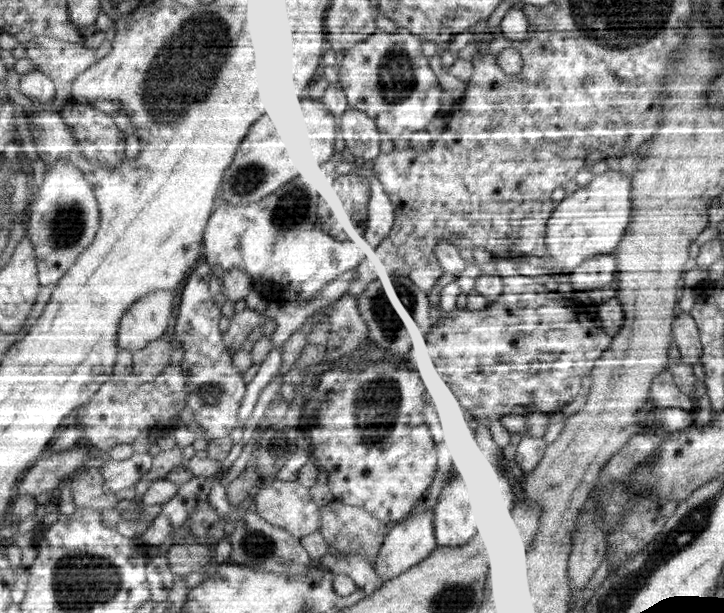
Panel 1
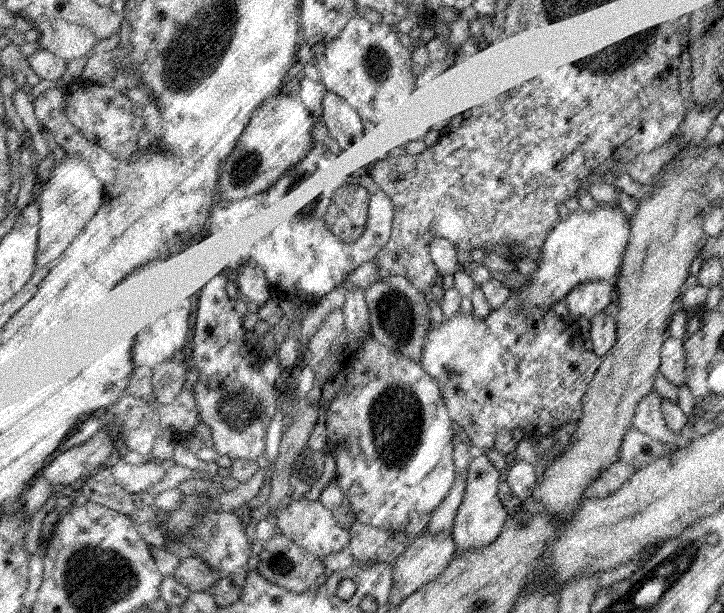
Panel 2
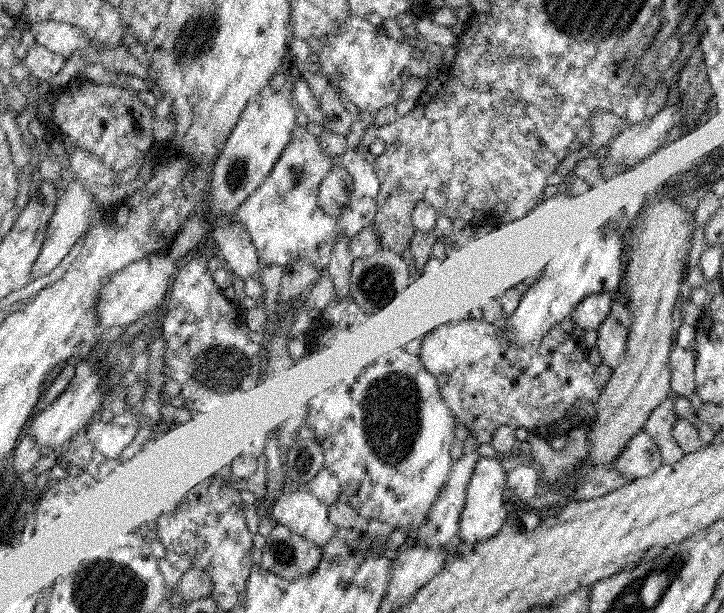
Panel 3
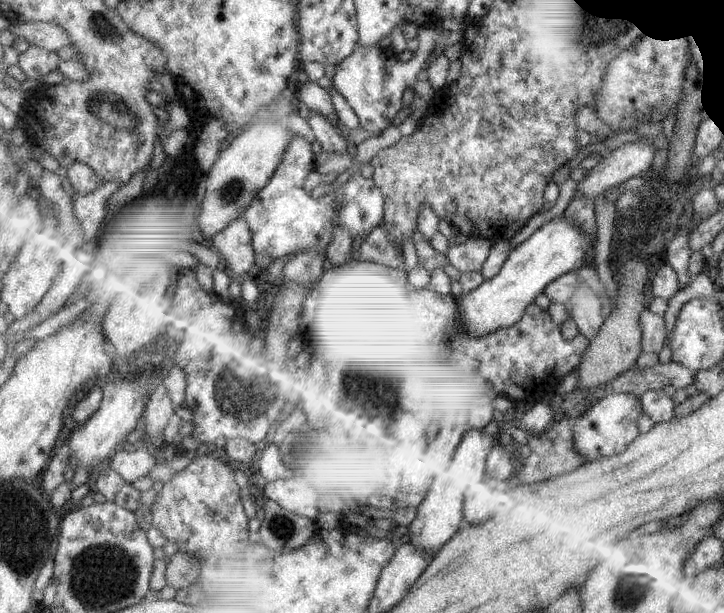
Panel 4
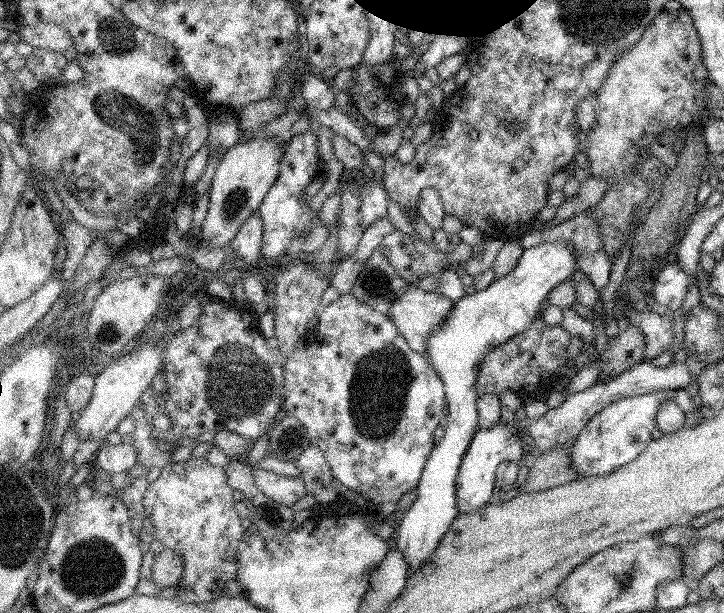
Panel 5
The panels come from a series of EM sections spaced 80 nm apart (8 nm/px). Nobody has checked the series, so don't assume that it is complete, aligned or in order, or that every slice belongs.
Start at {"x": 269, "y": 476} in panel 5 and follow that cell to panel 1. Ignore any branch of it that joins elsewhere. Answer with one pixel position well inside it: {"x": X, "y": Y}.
{"x": 291, "y": 506}

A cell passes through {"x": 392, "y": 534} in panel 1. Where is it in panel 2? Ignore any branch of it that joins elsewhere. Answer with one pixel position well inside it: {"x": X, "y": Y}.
{"x": 428, "y": 556}

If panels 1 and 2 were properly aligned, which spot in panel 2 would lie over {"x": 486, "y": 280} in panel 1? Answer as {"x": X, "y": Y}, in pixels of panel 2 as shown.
{"x": 486, "y": 287}

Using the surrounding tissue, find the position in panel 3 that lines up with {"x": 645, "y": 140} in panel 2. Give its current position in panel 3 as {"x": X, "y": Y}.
{"x": 629, "y": 113}

